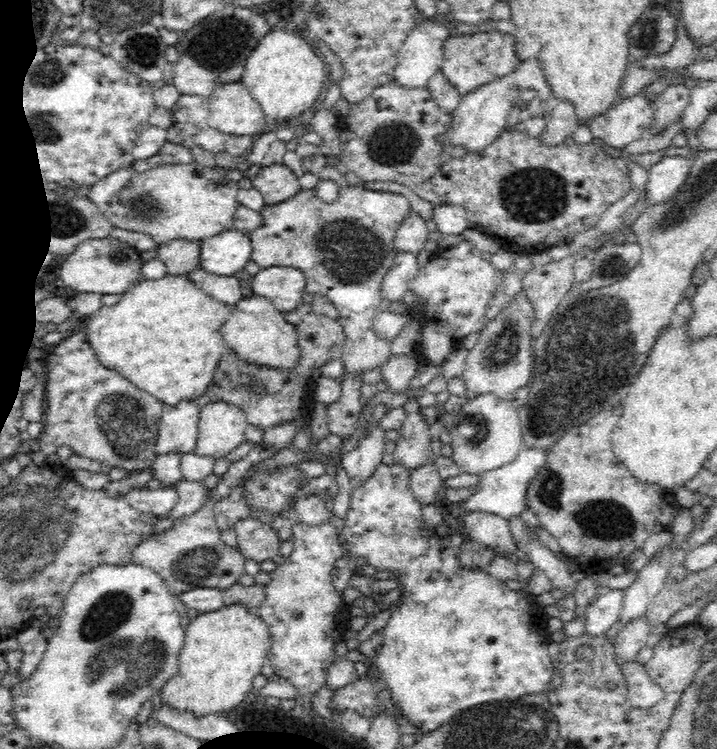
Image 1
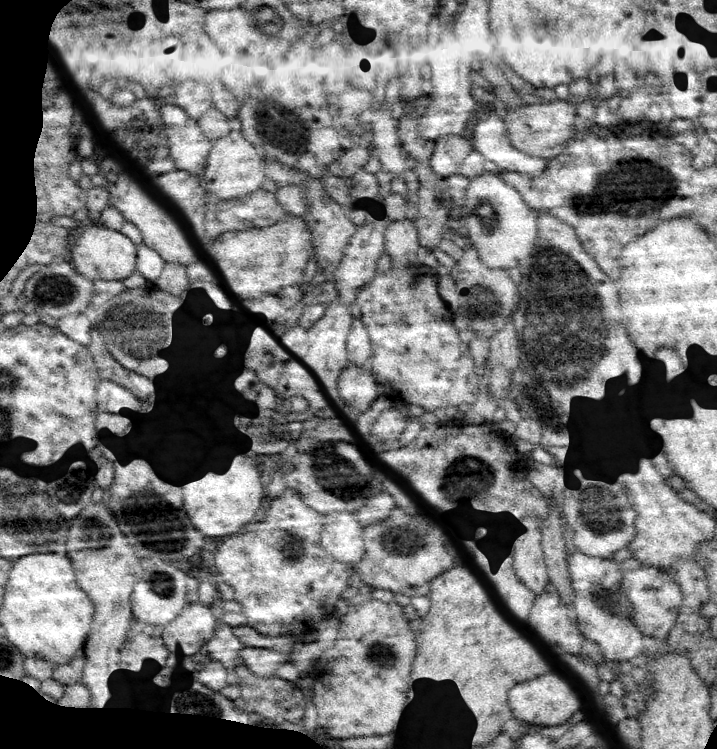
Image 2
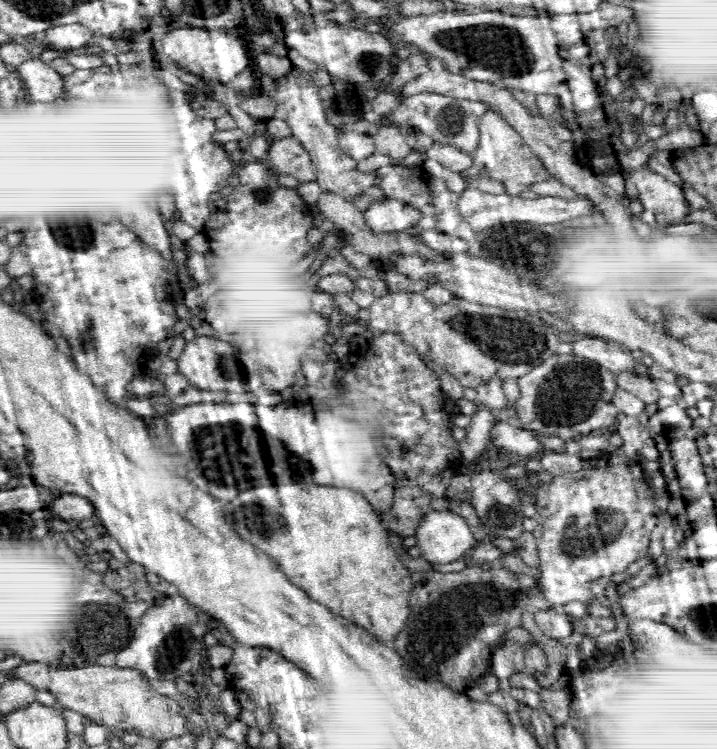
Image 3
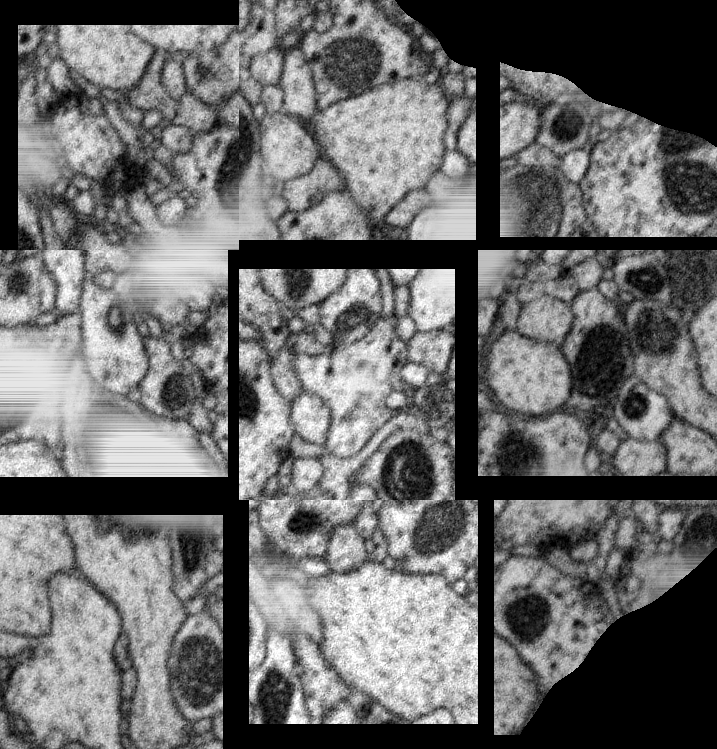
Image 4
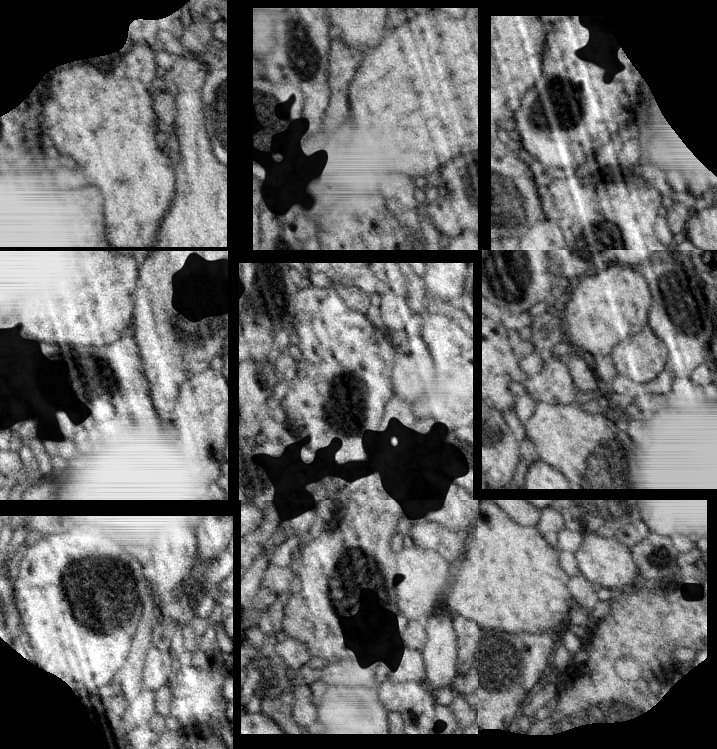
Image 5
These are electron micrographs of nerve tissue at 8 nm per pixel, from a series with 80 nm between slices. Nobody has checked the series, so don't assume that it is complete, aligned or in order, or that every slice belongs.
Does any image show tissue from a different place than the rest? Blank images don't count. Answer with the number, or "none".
3

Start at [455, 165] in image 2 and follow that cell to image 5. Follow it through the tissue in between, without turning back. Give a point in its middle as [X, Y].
[213, 532]

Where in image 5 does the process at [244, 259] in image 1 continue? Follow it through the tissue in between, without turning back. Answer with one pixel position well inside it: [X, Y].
[546, 483]

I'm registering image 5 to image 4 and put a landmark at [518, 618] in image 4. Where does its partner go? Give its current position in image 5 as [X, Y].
[552, 105]

